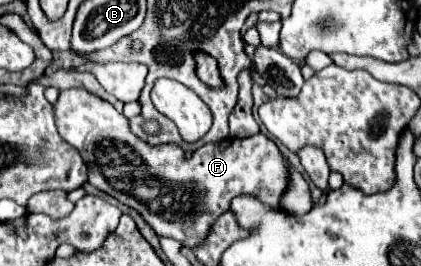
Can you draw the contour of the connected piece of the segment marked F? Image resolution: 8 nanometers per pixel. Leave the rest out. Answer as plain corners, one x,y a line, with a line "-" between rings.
62,90
54,104
54,114
60,136
68,144
72,144
86,162
88,182
98,190
114,196
118,202
140,212
140,216
152,226
152,230
158,236
176,238
178,242
182,242
182,246
188,248
198,246
206,238
210,224
230,208
230,202
236,196
254,196
266,206
280,210
280,200
288,190
290,166
282,152
276,148
276,144
268,140
264,134
256,134
250,138
226,138
222,142
204,144
192,154
190,160
186,160
184,150
178,144
150,146
138,140
130,132
124,114
116,112
116,108
110,102
104,102
102,98
86,90

